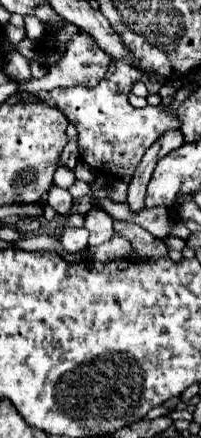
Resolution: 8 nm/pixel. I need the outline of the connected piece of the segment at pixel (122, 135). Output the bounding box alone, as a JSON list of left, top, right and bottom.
[51,60,179,178]

